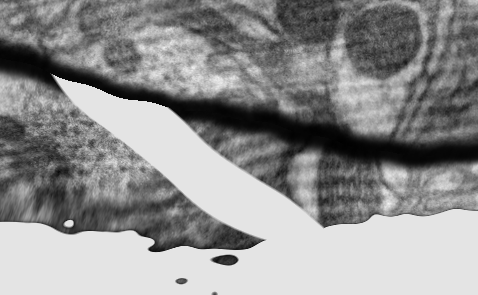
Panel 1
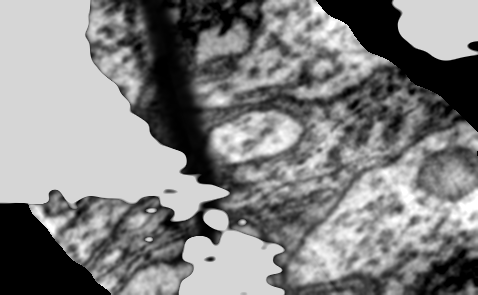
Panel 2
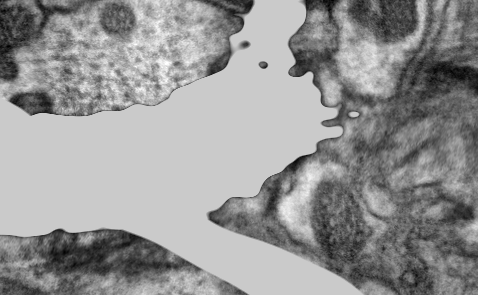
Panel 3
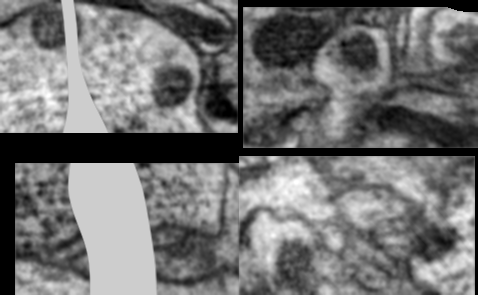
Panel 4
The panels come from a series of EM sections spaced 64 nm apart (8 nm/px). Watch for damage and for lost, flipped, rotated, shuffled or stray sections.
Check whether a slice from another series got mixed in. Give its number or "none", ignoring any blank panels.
2

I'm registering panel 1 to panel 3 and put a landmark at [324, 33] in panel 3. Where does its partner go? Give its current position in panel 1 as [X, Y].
[323, 72]

